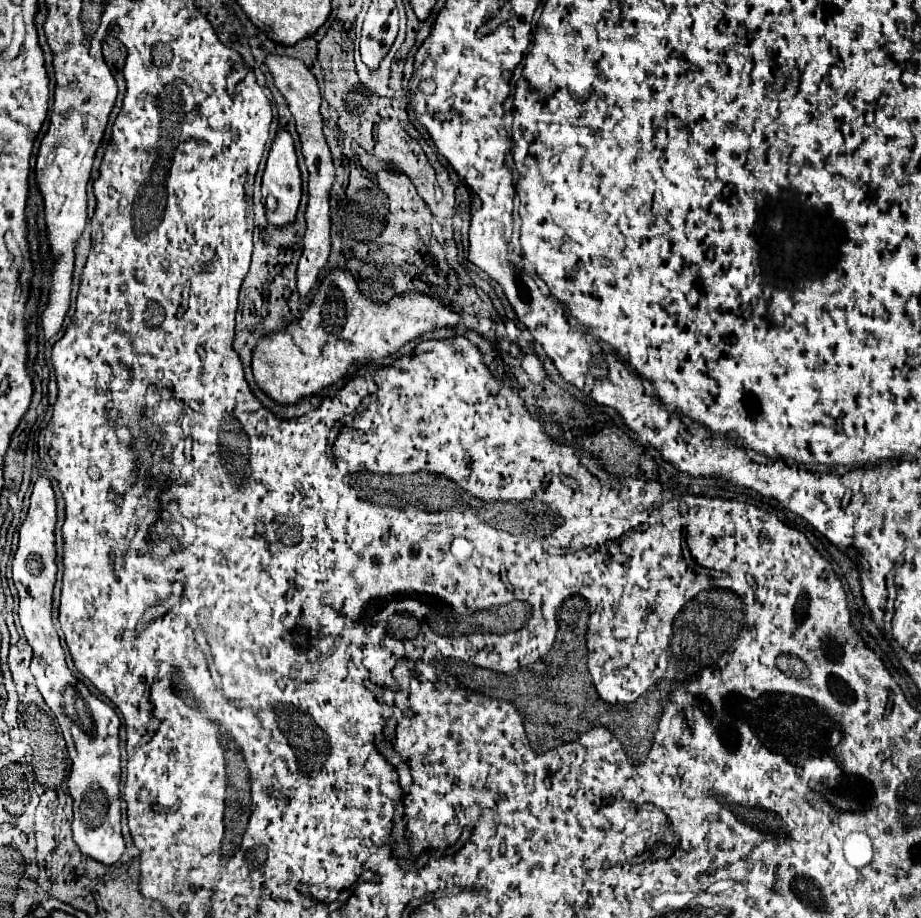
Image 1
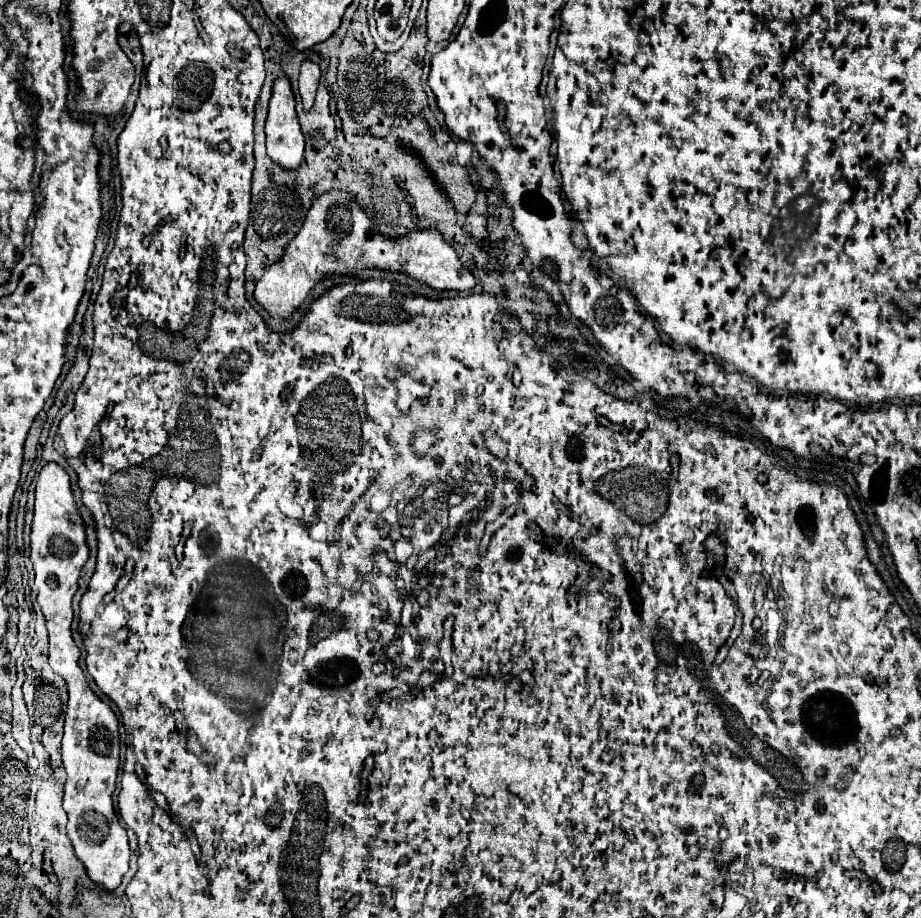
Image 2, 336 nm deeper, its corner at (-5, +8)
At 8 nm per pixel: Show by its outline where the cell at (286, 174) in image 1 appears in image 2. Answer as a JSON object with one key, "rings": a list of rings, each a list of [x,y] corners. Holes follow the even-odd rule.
{"rings":[[[275,79],[267,107],[267,153],[281,167],[295,169],[303,159],[305,139],[295,113],[295,97],[289,79]]]}

